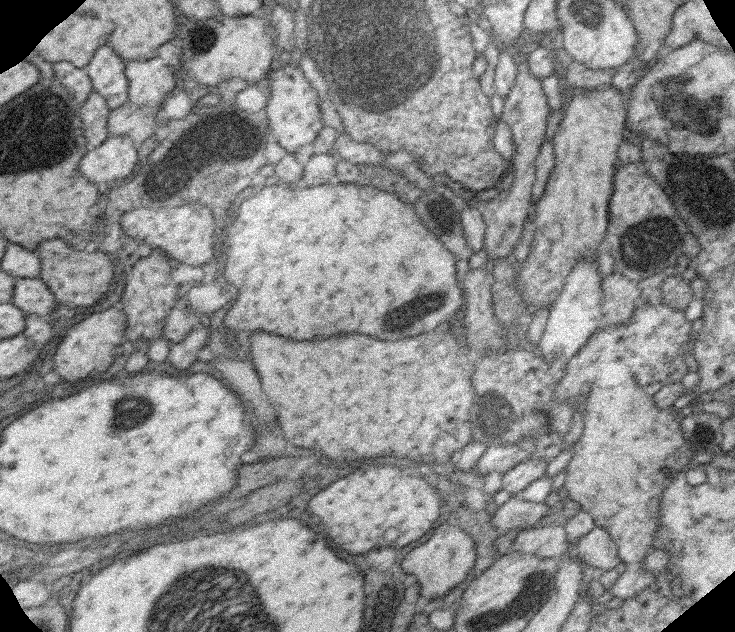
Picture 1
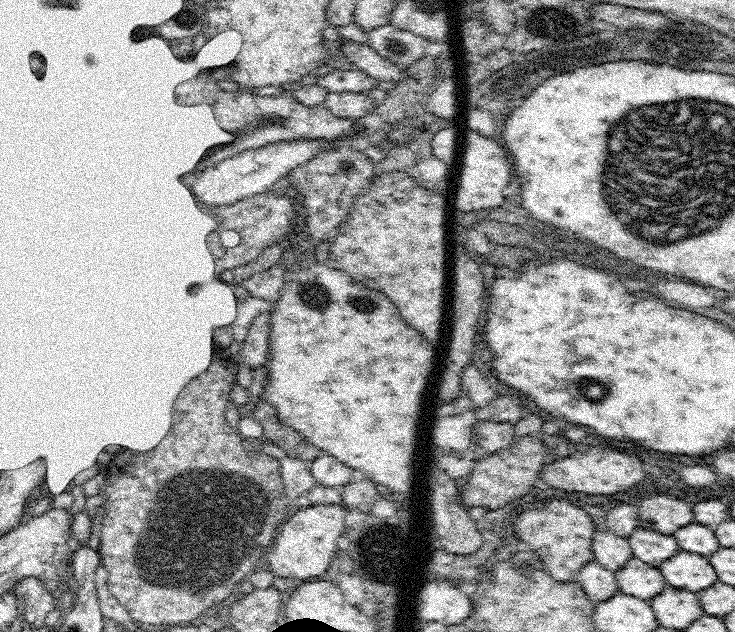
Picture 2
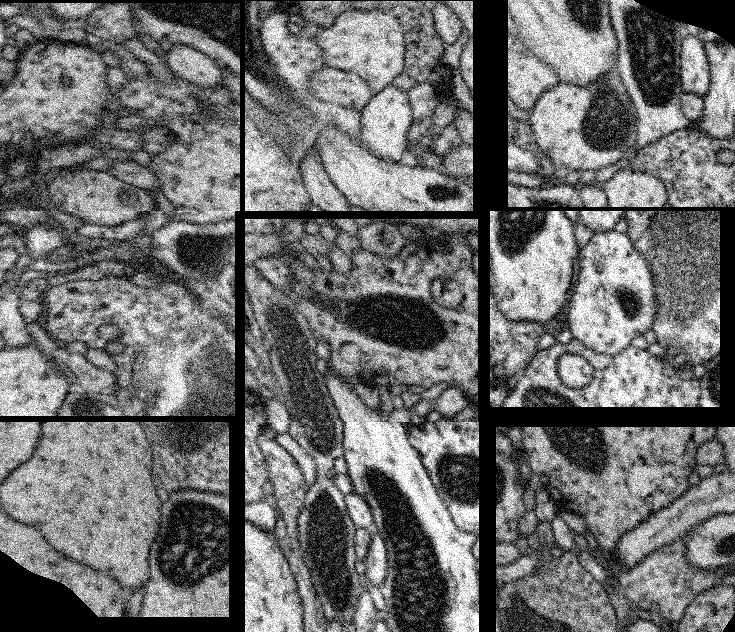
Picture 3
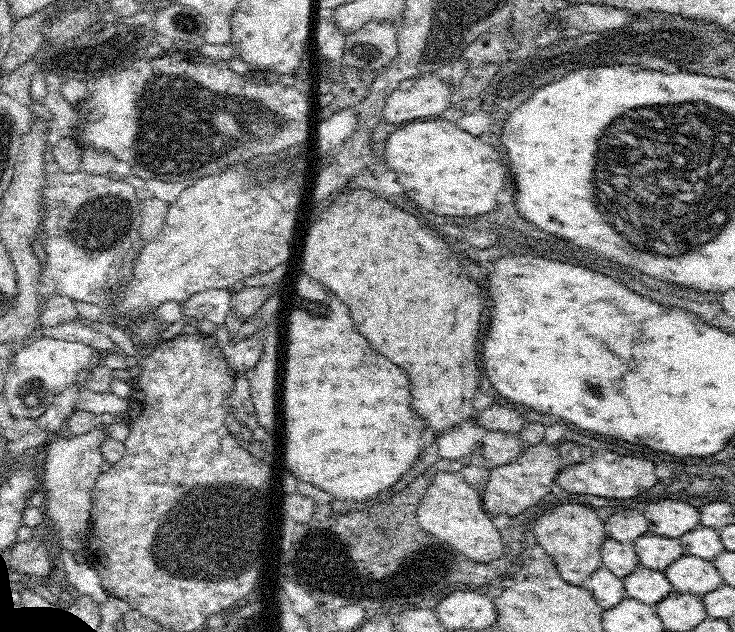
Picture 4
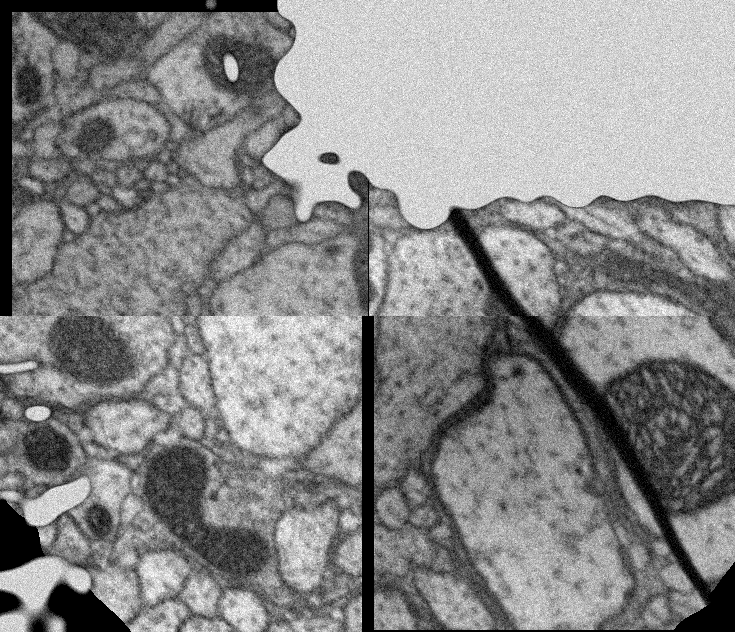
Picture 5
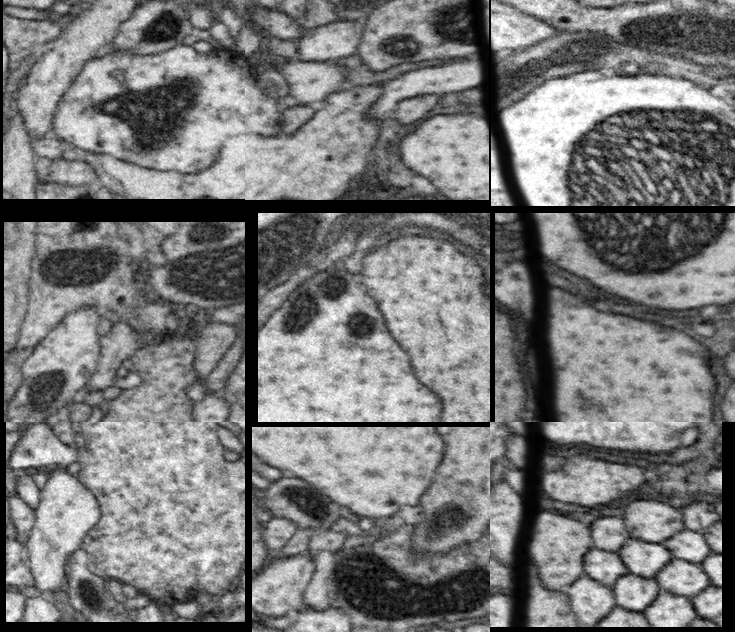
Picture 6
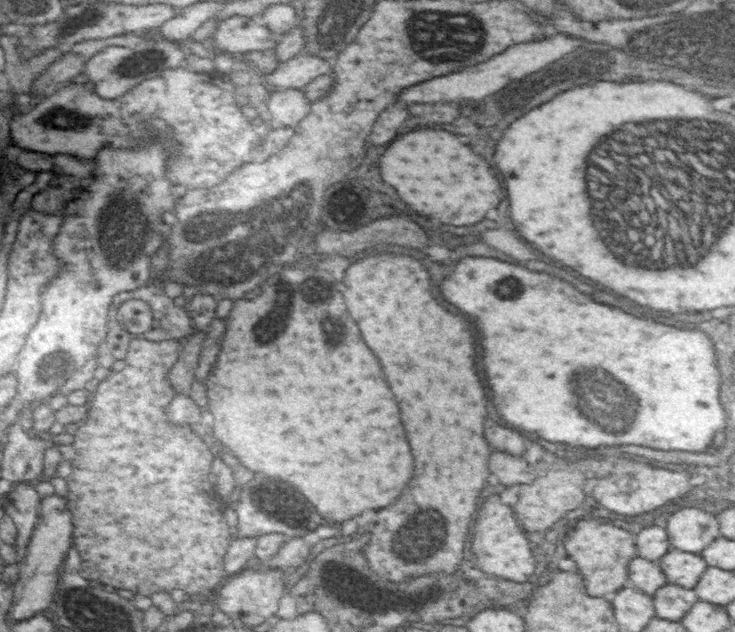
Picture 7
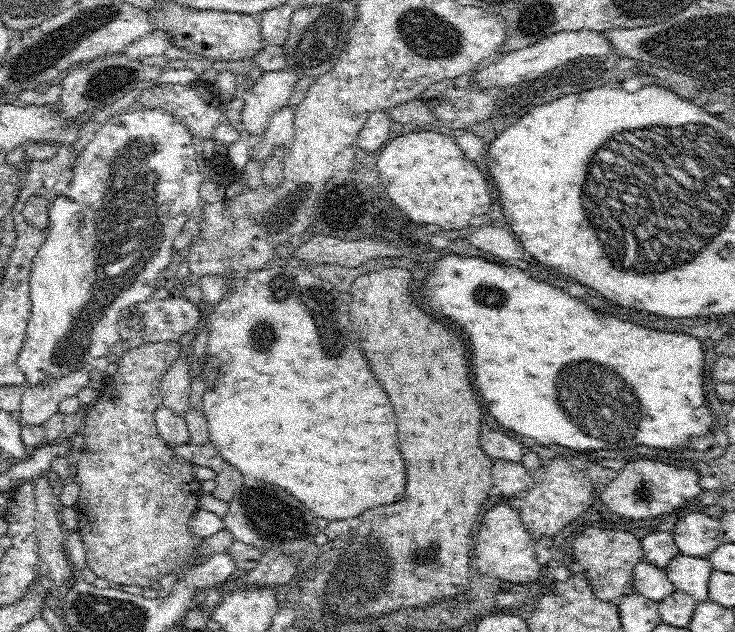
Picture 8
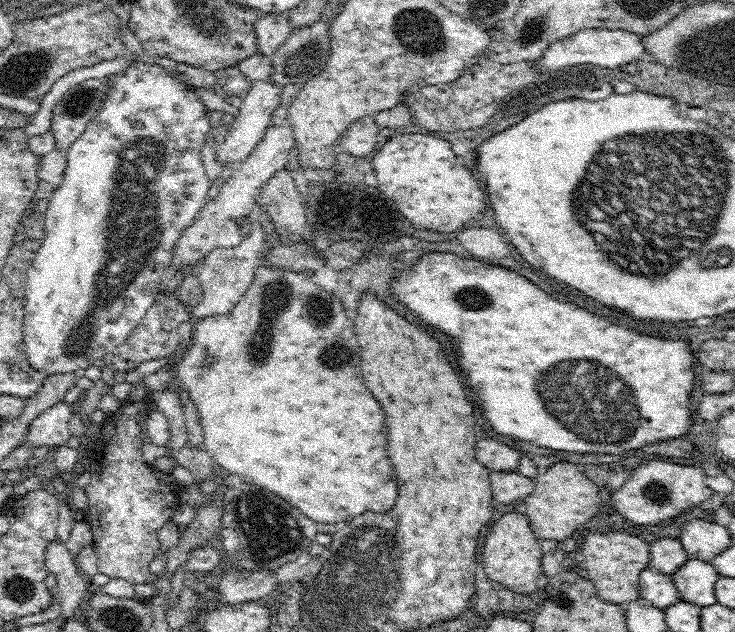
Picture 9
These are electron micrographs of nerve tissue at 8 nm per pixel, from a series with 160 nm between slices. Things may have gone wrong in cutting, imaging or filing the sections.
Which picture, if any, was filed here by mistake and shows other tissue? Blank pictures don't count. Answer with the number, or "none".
3

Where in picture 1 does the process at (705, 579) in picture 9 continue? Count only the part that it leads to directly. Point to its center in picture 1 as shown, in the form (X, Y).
(4, 320)

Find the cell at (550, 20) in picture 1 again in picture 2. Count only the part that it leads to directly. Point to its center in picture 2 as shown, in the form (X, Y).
(24, 472)

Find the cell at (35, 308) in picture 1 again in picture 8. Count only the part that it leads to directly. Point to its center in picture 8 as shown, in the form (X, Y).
(652, 582)

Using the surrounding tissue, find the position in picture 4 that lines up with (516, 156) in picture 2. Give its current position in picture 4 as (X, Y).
(521, 157)

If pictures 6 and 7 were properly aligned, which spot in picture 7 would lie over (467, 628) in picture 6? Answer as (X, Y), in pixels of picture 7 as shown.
(436, 624)

